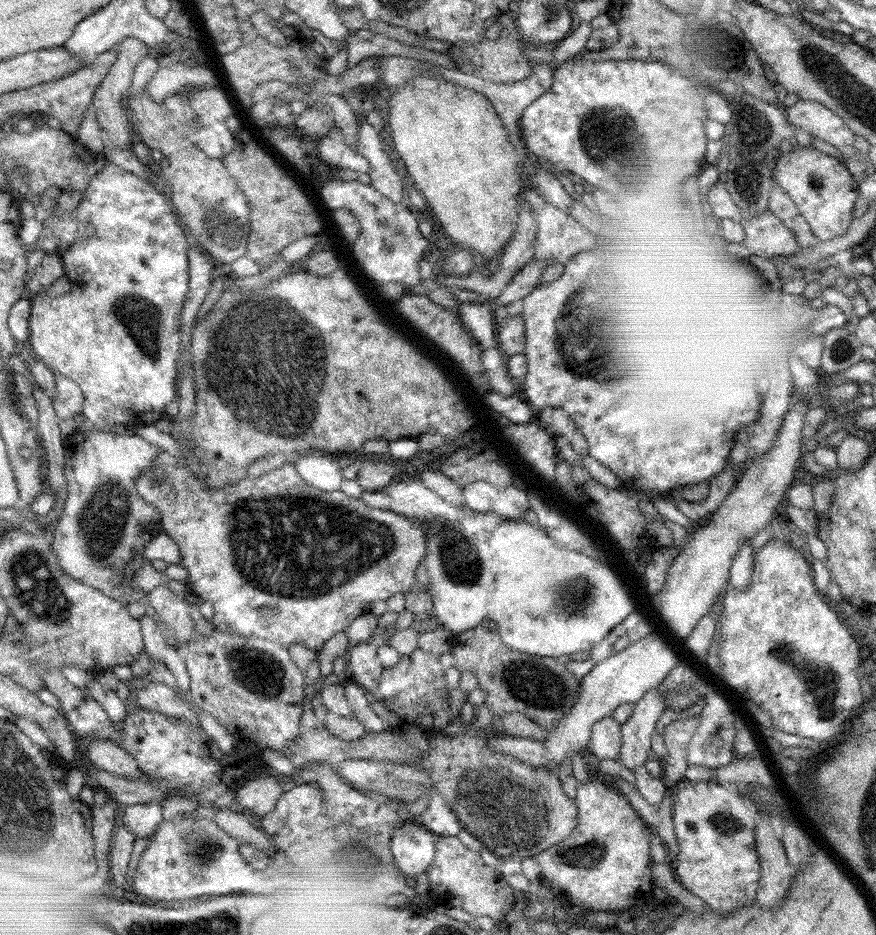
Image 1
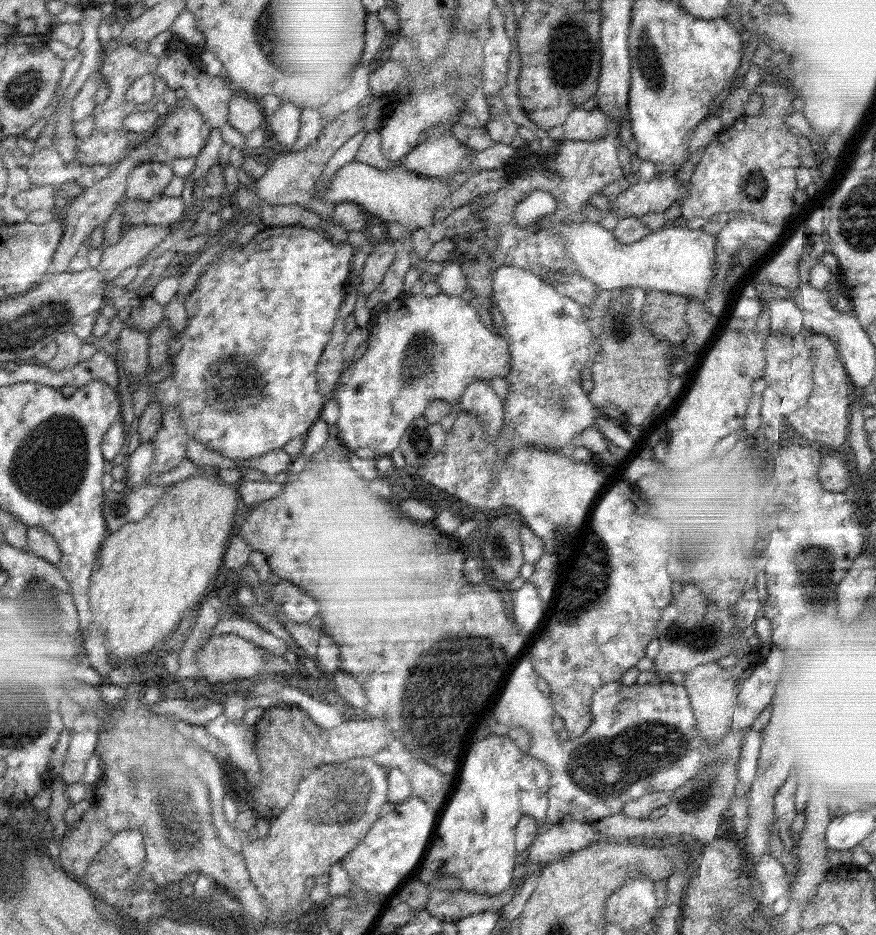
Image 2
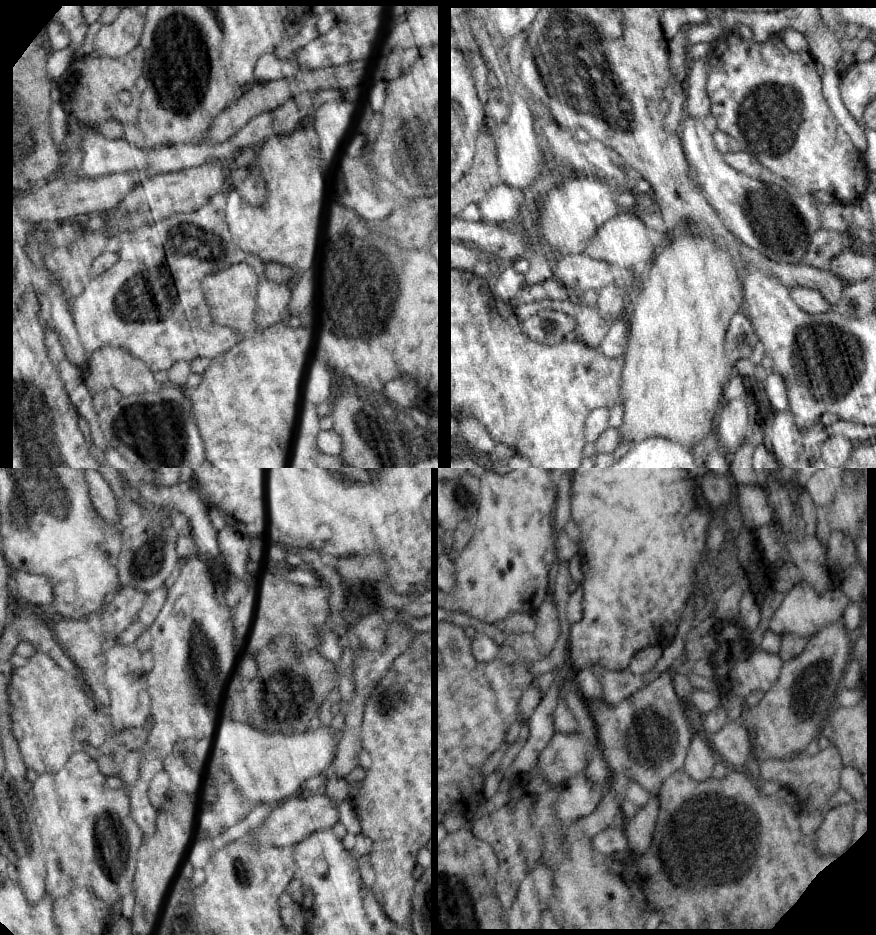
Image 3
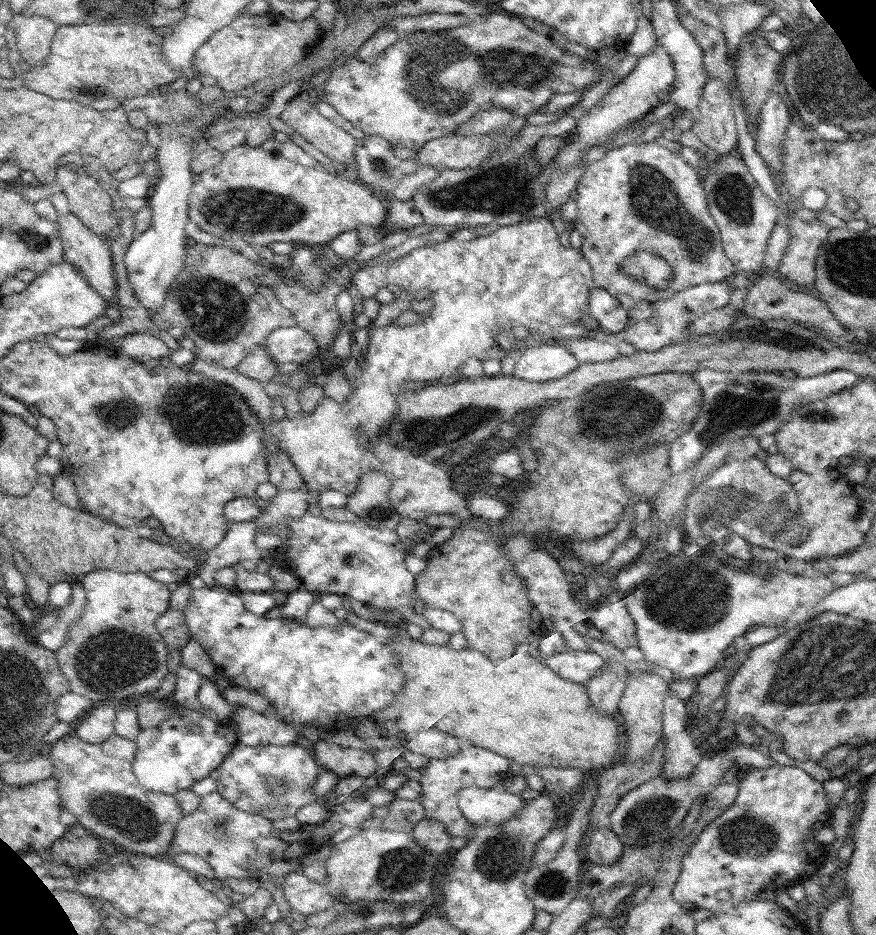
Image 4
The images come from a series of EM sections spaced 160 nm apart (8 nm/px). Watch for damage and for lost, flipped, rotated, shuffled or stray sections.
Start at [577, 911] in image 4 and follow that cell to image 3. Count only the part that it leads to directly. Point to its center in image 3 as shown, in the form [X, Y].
[852, 266]

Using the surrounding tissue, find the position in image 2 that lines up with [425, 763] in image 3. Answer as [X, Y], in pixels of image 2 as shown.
[545, 207]

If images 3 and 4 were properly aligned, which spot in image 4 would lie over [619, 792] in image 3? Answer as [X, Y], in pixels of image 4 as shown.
[67, 620]

